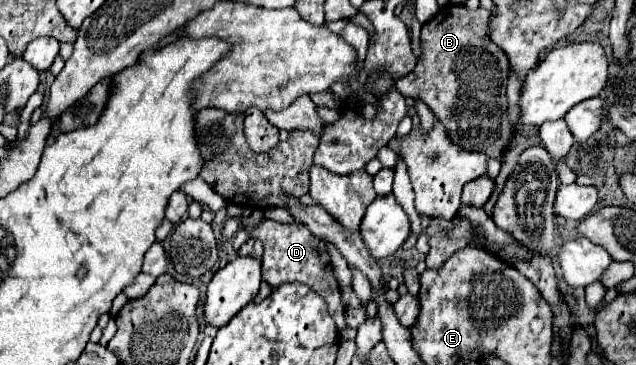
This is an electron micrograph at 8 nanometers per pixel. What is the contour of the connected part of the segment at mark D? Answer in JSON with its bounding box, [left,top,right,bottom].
[250,219,344,329]

